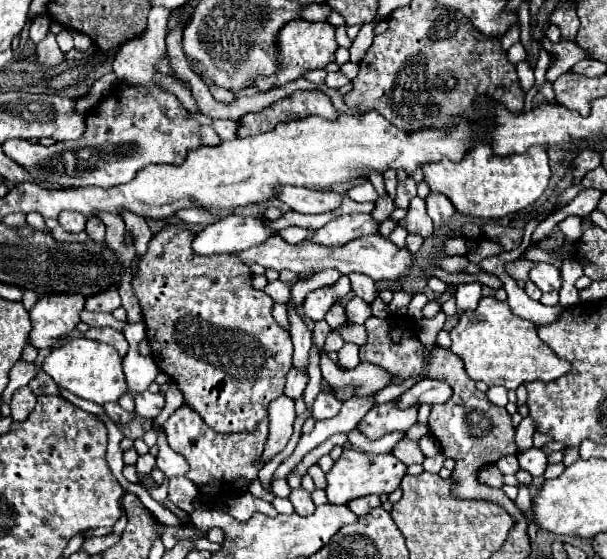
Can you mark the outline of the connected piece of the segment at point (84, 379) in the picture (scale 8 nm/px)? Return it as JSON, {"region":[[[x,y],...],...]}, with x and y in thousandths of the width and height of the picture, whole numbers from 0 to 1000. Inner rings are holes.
{"region":[[[140,601],[124,605],[107,619],[87,623],[84,633],[71,644],[71,662],[91,680],[97,694],[160,723],[193,719],[196,708],[209,698],[206,673],[199,662],[199,637],[193,633],[193,626],[180,615],[166,615]]]}

